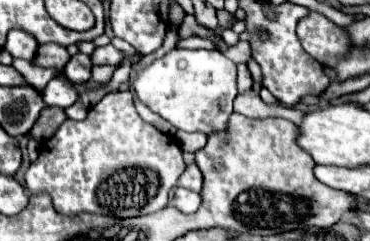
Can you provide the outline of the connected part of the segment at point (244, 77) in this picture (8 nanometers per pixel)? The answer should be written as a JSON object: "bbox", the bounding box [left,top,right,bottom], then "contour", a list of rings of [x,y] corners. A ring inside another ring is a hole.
{"bbox":[237,64,251,92],"contour":[[[239,64],[239,78],[237,78],[237,86],[239,86],[239,92],[245,92],[245,90],[251,90],[251,72],[247,68],[247,64]]]}

